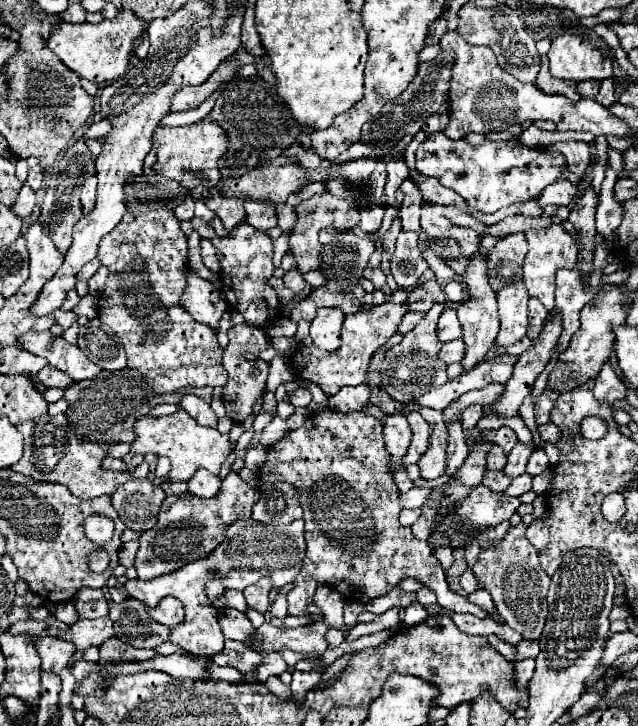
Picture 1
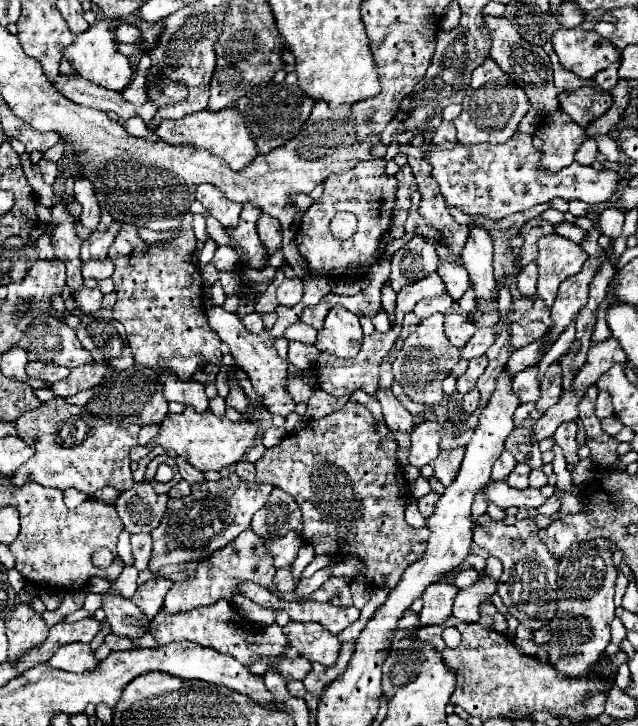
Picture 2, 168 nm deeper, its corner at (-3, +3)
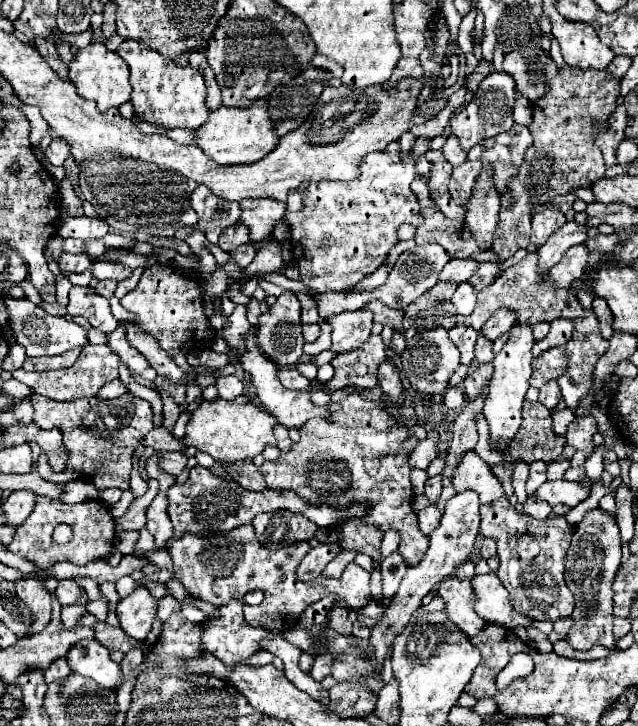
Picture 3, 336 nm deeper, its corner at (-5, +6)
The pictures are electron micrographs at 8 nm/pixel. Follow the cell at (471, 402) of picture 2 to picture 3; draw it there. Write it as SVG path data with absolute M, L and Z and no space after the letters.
M484 363L468 373L468 377L464 379L464 393L466 393L468 401L474 401L482 393L482 389L488 385L488 381L492 377L492 371L494 371L492 363Z

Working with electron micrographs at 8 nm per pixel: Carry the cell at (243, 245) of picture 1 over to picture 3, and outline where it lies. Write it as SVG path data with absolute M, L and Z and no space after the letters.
M252 199L252 201L240 201L240 223L250 227L250 239L262 241L266 239L278 221L282 221L286 203L272 201L272 199Z

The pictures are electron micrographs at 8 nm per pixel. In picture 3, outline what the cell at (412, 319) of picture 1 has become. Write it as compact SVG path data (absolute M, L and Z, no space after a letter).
M438 281L436 287L432 291L428 291L428 293L438 297L440 301L450 301L454 291L456 291L456 283L452 283L452 281Z

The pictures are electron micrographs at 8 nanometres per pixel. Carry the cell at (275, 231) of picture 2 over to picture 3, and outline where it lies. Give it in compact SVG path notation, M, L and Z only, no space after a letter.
M274 241L256 253L256 259L252 261L252 265L246 267L246 271L250 275L254 275L254 273L278 273L282 269L282 265L284 265L284 261L280 255L280 243Z

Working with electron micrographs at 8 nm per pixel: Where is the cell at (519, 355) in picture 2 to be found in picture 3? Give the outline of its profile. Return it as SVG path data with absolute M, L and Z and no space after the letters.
M556 319L556 321L552 321L550 333L542 341L536 341L536 345L532 349L534 357L544 353L544 349L552 349L556 345L566 345L572 339L572 333L574 333L574 325L572 325L570 319Z

